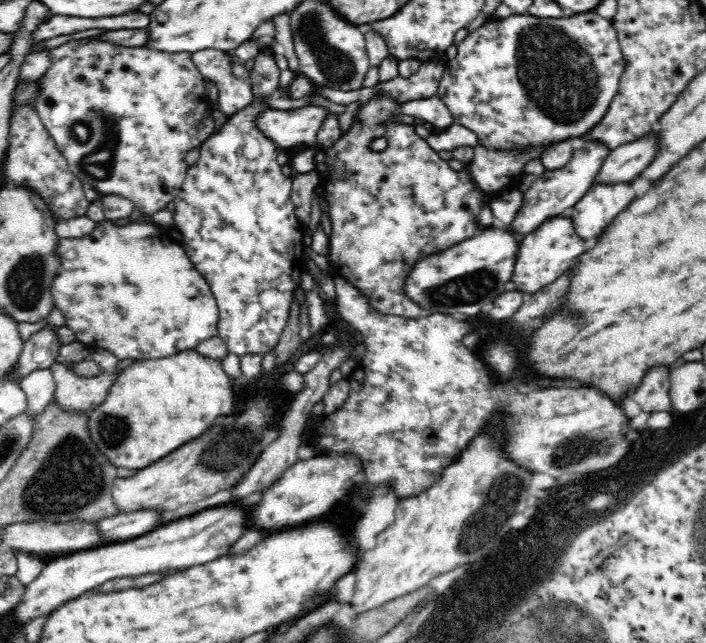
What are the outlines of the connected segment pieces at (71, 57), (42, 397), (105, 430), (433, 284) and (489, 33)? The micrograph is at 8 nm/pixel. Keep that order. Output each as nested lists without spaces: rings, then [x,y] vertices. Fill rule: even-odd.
[[[79,39],[68,41],[55,49],[50,49],[50,68],[44,72],[40,80],[40,94],[34,107],[42,120],[46,131],[52,136],[62,156],[67,160],[70,171],[80,178],[84,184],[100,190],[100,195],[113,194],[128,198],[141,214],[153,215],[166,208],[166,204],[175,200],[181,190],[189,165],[184,161],[186,154],[199,146],[215,132],[215,121],[212,116],[211,101],[203,88],[203,75],[192,61],[192,53],[170,53],[148,47],[125,47],[106,41]]]
[[[51,369],[34,370],[19,380],[22,391],[26,393],[27,414],[34,418],[39,415],[52,401],[56,383]]]
[[[193,349],[166,358],[134,360],[118,372],[102,404],[88,412],[90,437],[98,451],[116,468],[123,466],[139,471],[204,434],[218,416],[230,416],[236,402],[232,385],[233,380],[224,371],[220,360],[203,356]]]
[[[492,226],[480,229],[476,236],[456,246],[416,260],[404,280],[404,293],[430,314],[480,317],[492,308],[498,295],[516,290],[512,272],[519,241],[519,237],[510,228]]]
[[[595,11],[575,13],[567,18],[538,18],[530,14],[512,14],[503,19],[491,19],[480,28],[470,31],[468,36],[457,44],[458,54],[454,60],[450,60],[445,66],[444,75],[436,96],[448,107],[454,118],[454,123],[472,130],[478,135],[479,144],[488,148],[502,148],[503,150],[514,150],[514,148],[532,148],[532,146],[547,146],[550,144],[568,141],[569,138],[583,138],[594,128],[598,122],[604,119],[610,102],[618,92],[620,76],[624,72],[625,59],[620,50],[620,43],[616,29],[611,20],[600,16]]]

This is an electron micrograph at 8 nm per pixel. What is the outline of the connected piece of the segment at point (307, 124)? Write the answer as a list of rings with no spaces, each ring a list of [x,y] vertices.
[[[316,105],[294,110],[266,108],[255,122],[259,131],[277,147],[290,151],[299,144],[315,148],[316,135],[328,116],[328,110]]]

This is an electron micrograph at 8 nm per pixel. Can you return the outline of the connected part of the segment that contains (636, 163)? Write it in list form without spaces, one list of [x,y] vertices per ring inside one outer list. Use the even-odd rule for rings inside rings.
[[[654,133],[612,149],[603,160],[594,184],[631,183],[639,173],[644,172],[644,168],[648,168],[657,149],[658,139]]]

